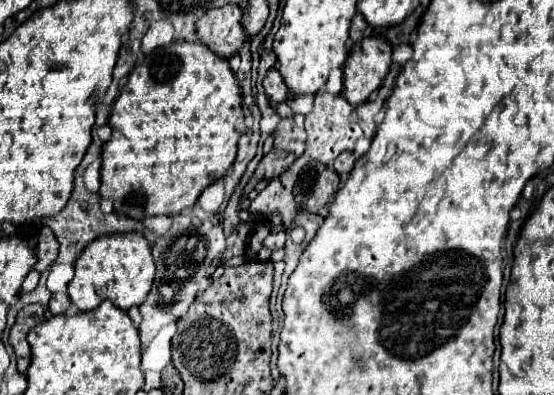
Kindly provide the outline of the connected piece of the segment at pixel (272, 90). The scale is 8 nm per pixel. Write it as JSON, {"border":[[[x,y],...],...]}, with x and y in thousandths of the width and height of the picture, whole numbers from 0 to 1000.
{"border":[[[489,172],[475,203],[475,223],[482,233],[482,243],[493,253],[493,258],[514,258],[522,253],[522,223],[511,203],[511,192],[504,187],[500,172]]]}

